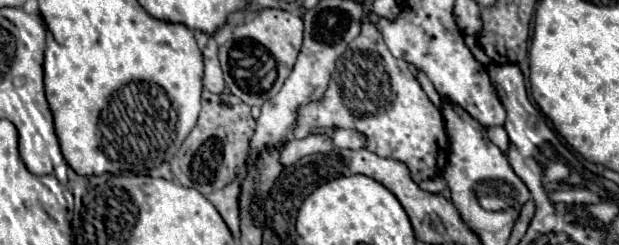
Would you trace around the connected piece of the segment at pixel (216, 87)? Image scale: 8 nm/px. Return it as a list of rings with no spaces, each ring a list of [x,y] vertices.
[[[210,37],[208,45],[204,47],[204,87],[212,93],[220,93],[224,91],[224,77],[222,77],[222,69],[218,63],[218,45],[216,41]]]

